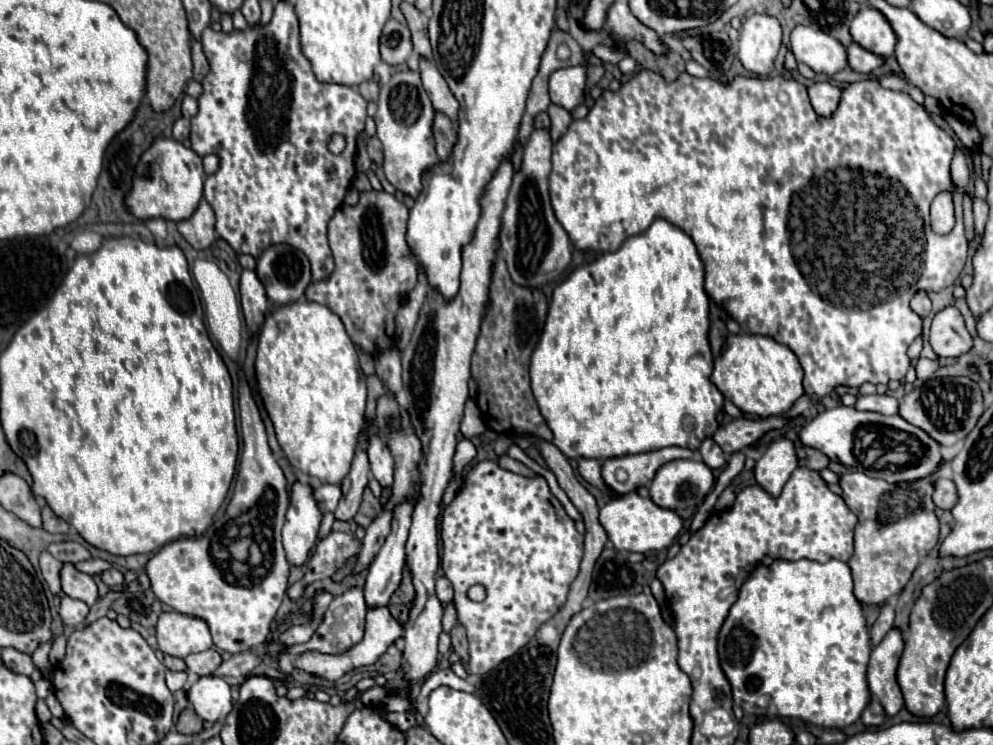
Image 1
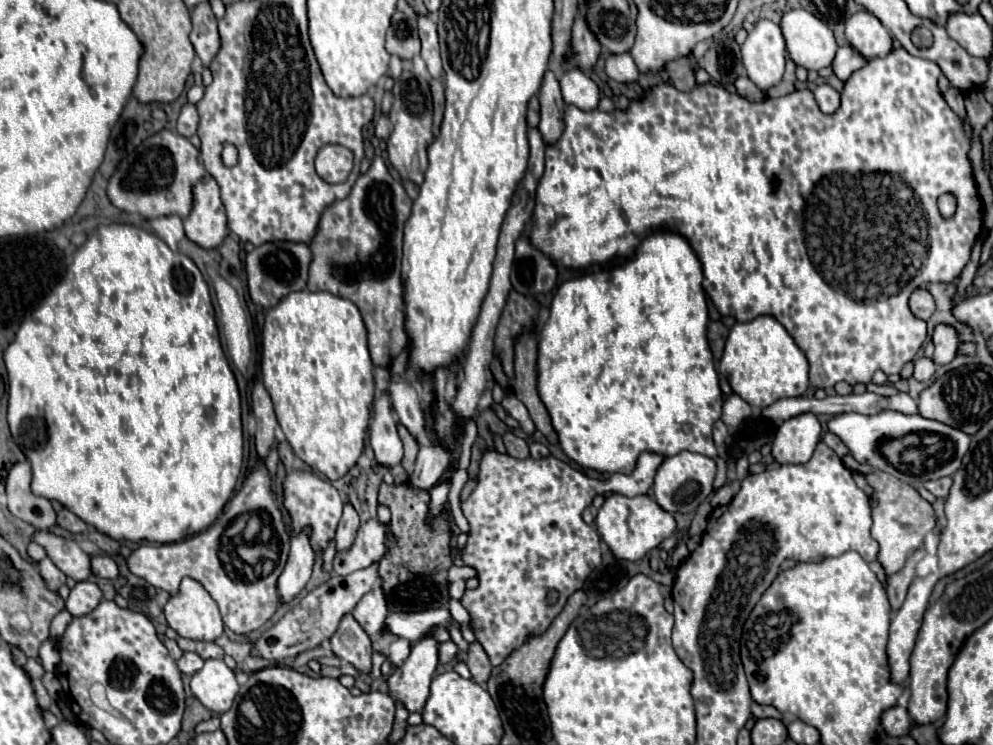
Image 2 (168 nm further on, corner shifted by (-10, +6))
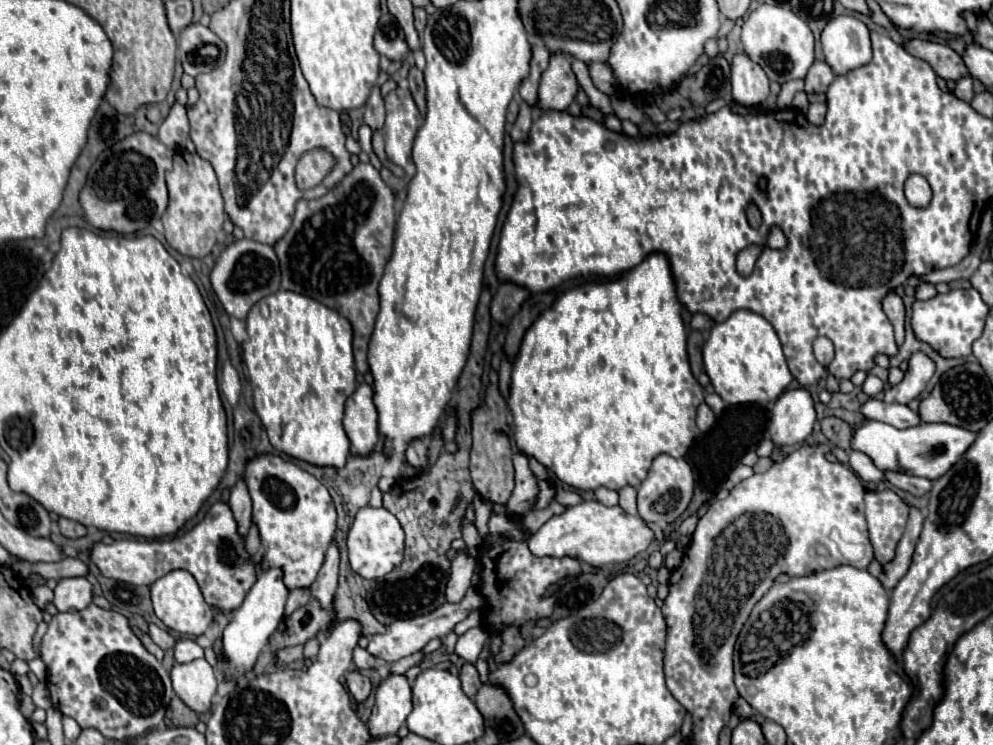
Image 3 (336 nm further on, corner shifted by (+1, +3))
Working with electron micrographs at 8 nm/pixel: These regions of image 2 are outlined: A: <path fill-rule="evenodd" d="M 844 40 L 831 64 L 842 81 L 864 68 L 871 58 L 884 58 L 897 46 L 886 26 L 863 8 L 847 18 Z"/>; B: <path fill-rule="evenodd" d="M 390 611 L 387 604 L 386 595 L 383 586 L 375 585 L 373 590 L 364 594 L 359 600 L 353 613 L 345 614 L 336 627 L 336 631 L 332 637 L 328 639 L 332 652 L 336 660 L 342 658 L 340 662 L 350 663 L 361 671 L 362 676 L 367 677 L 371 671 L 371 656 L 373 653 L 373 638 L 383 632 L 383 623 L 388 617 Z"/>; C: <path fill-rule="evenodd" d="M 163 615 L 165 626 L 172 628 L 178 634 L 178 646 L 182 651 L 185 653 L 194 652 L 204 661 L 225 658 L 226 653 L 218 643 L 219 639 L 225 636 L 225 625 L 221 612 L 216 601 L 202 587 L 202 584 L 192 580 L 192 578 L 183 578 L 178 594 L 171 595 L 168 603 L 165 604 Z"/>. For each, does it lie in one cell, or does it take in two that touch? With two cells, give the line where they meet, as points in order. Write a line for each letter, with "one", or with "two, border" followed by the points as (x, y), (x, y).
A: two, border (844, 41), (848, 42), (868, 59)
B: two, border (353, 613), (353, 617), (372, 639)
C: two, border (179, 637), (198, 640), (217, 642)

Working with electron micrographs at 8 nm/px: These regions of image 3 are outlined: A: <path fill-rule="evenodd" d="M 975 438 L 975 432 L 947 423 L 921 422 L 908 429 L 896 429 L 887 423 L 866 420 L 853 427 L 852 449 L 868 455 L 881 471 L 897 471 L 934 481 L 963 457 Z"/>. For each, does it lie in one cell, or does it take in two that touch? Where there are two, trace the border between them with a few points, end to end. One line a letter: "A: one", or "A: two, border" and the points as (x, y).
A: one

